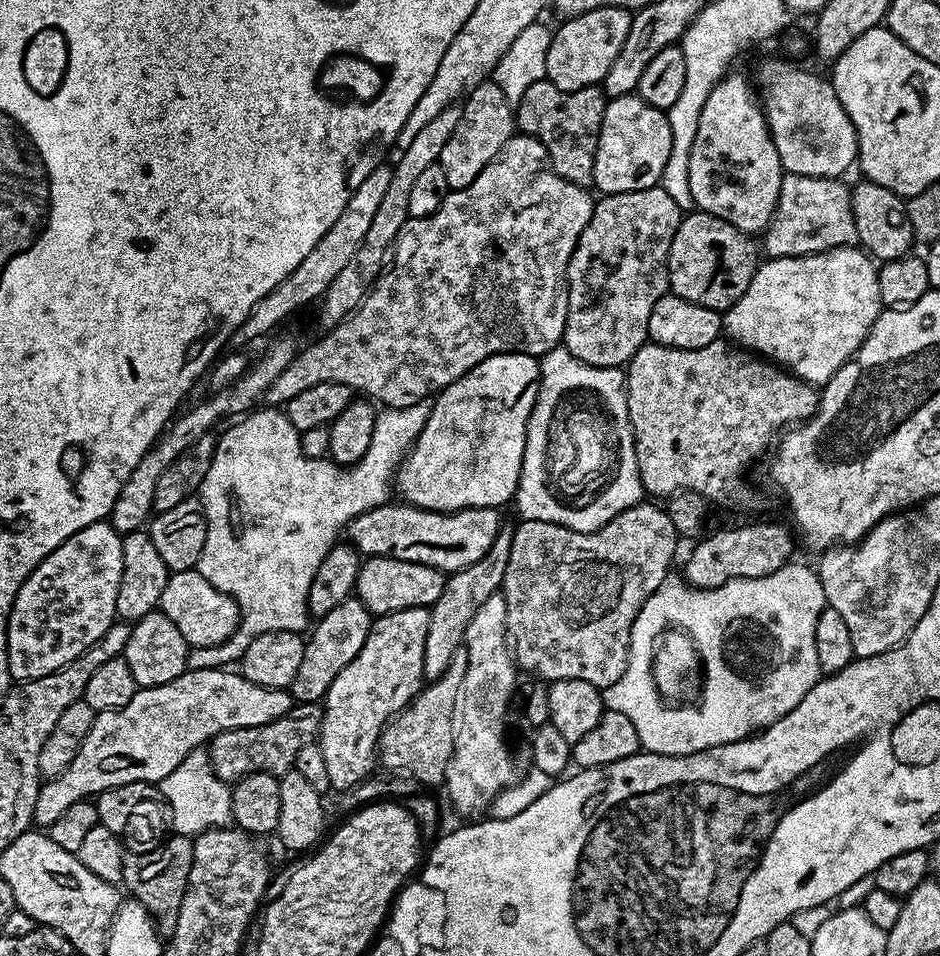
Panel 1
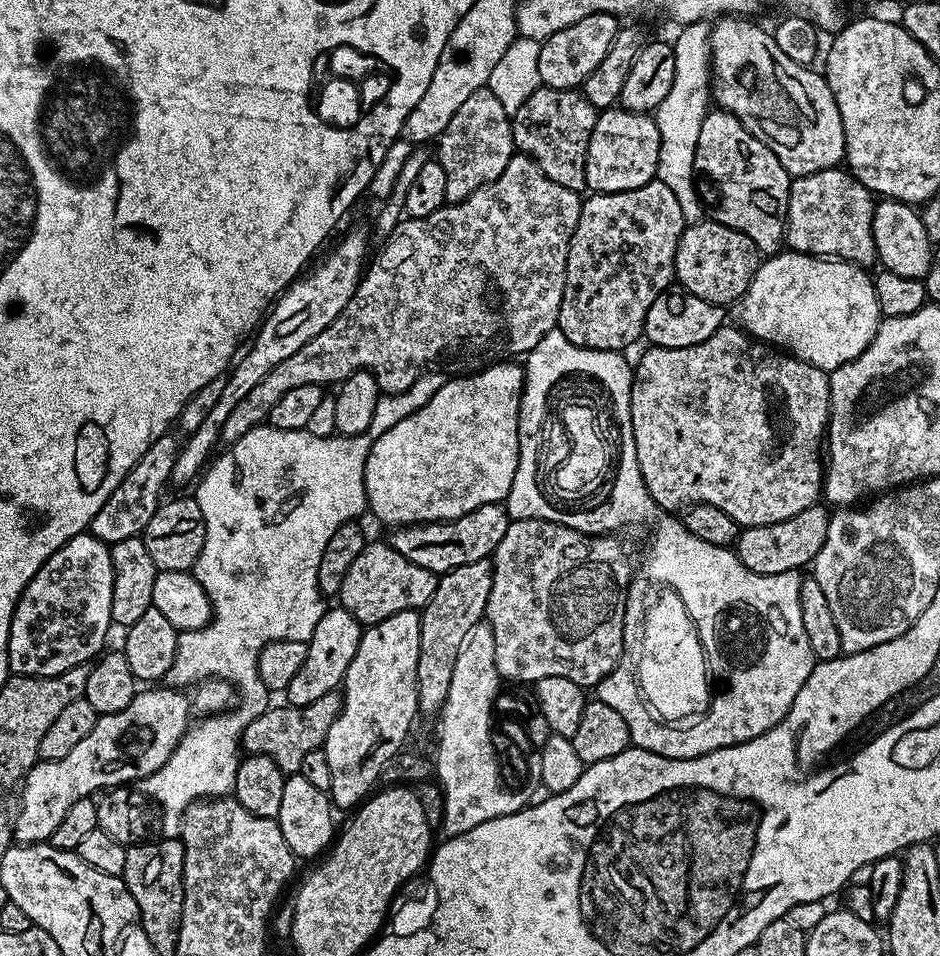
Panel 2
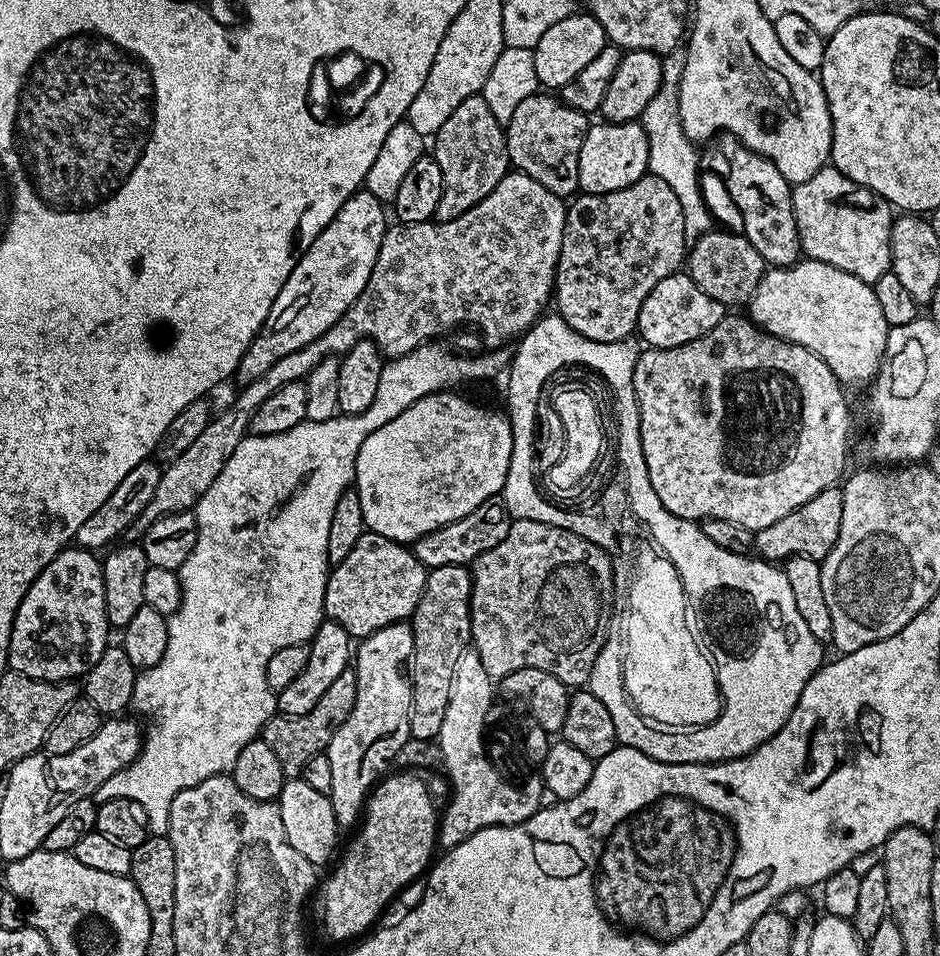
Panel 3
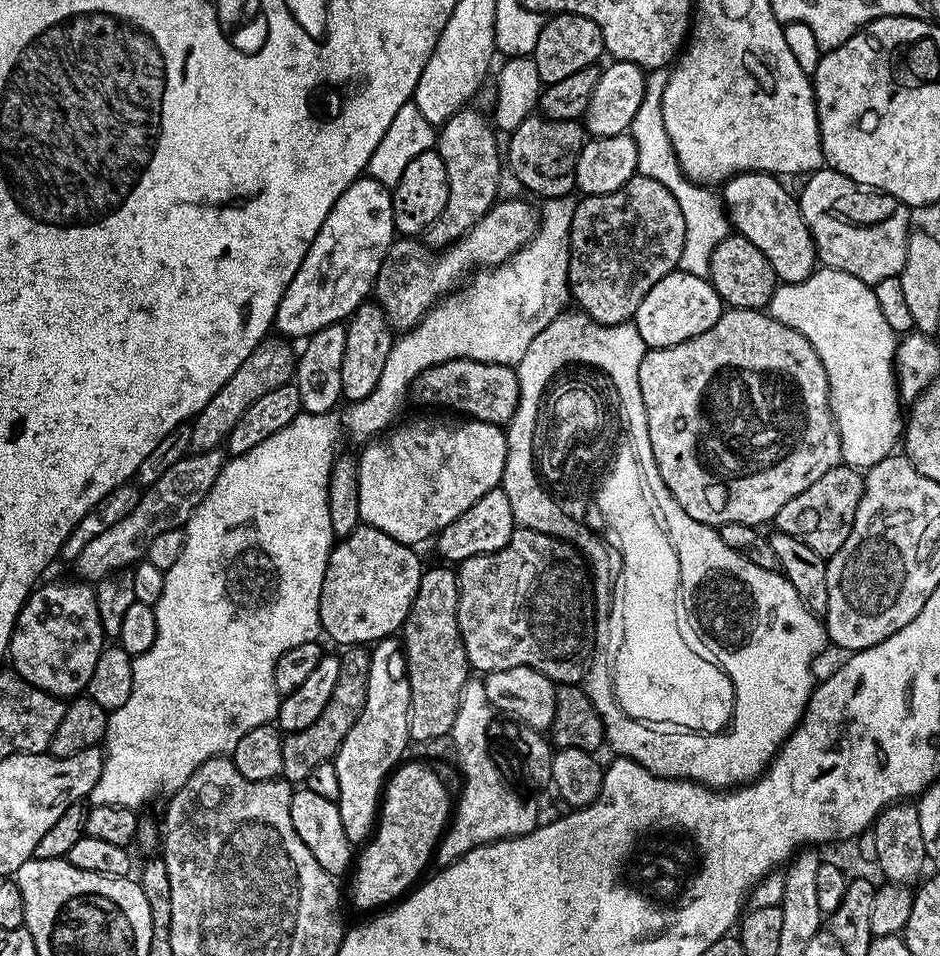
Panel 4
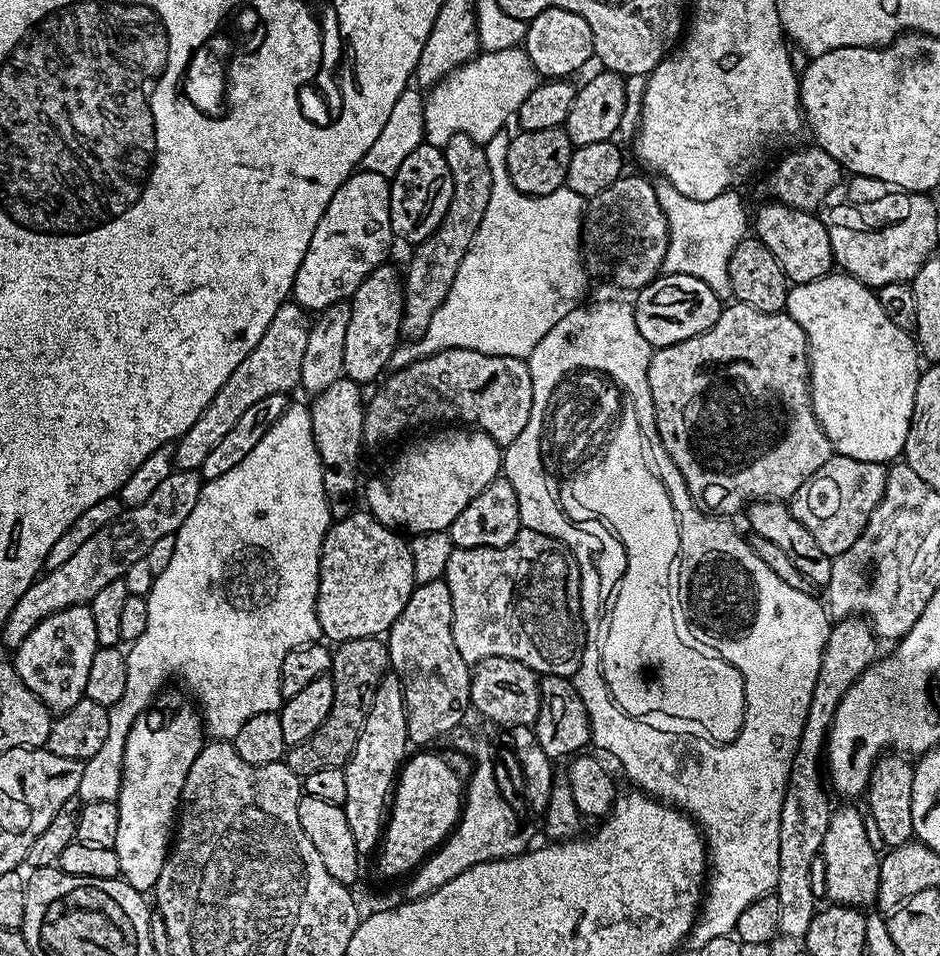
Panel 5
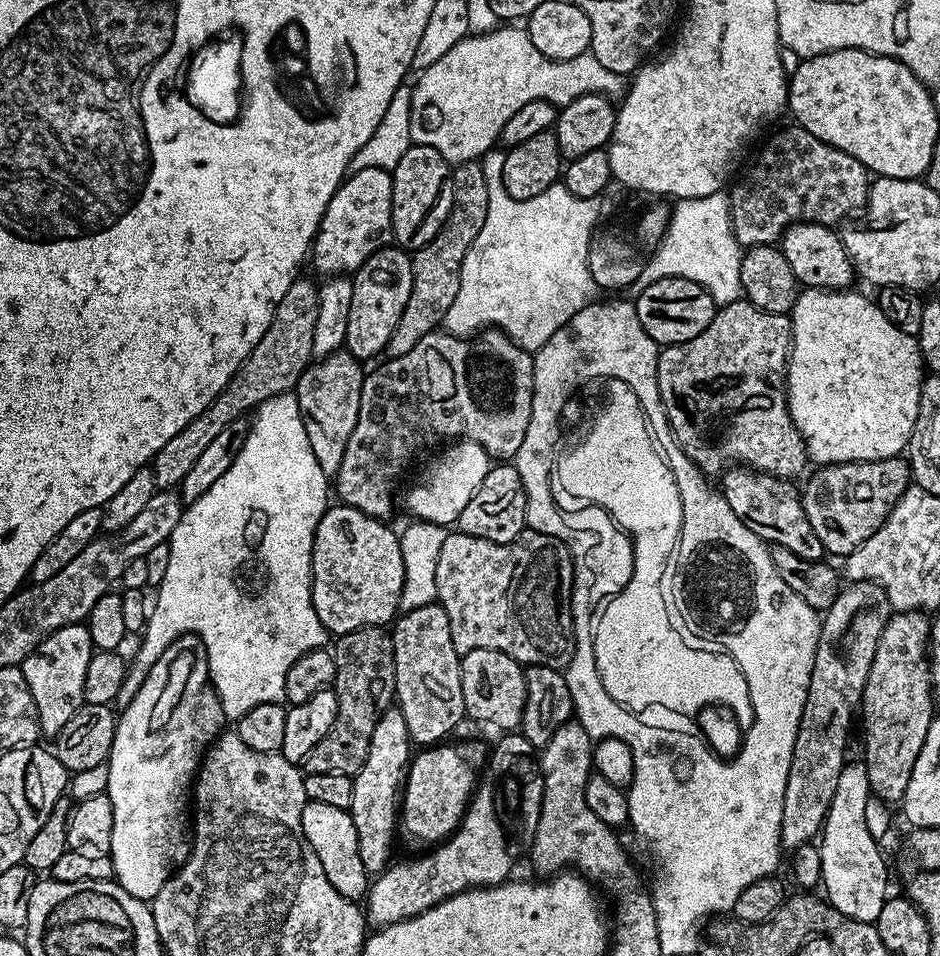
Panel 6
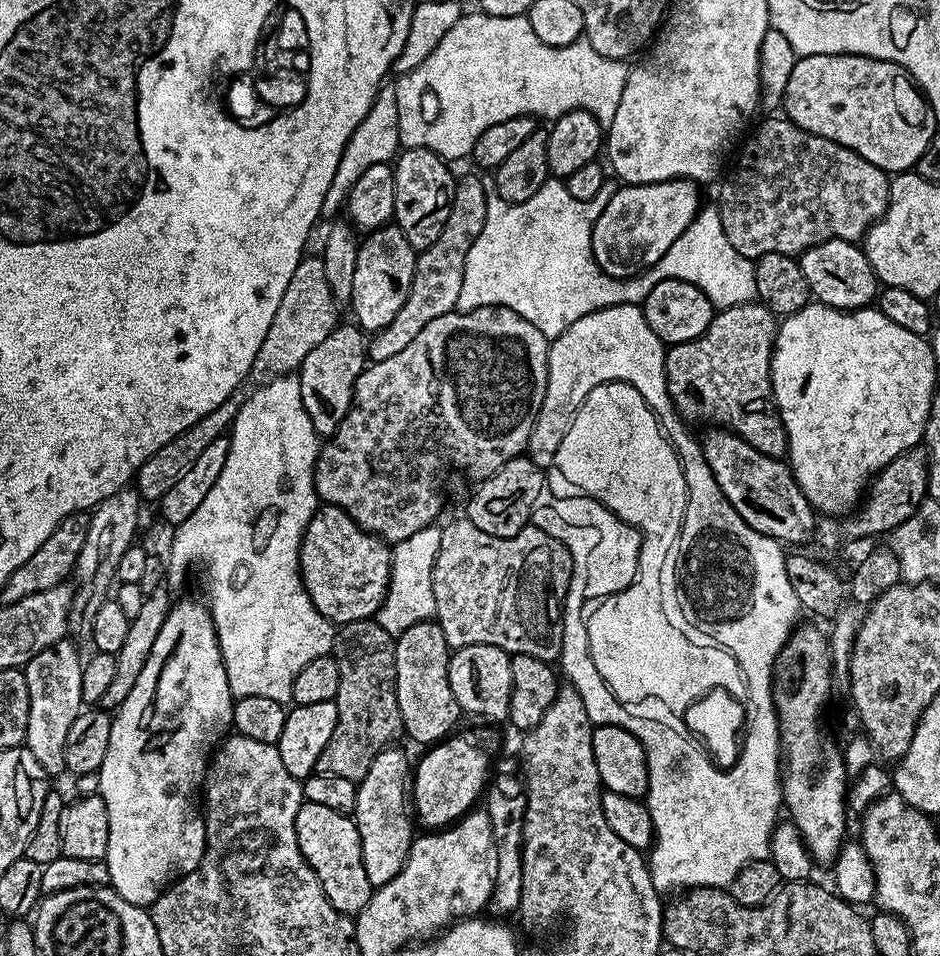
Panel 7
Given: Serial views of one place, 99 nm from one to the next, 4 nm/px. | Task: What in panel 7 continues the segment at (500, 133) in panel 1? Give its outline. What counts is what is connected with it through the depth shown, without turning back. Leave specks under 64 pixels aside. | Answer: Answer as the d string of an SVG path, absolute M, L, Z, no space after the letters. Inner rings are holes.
M457 175L455 181L456 185L454 186L452 205L450 206L450 218L446 218L446 226L442 226L442 234L438 238L438 242L434 242L434 246L423 249L417 255L410 294L406 294L406 302L402 302L402 310L398 310L396 317L390 321L390 326L386 326L381 332L375 333L368 340L368 360L373 364L386 362L386 358L401 352L409 342L414 342L415 336L427 324L434 322L434 318L442 318L442 314L455 309L458 294L464 288L462 286L462 274L466 266L466 254L470 250L474 238L478 238L478 234L482 234L482 226L486 226L486 202L488 201L483 179L479 175L477 177Z

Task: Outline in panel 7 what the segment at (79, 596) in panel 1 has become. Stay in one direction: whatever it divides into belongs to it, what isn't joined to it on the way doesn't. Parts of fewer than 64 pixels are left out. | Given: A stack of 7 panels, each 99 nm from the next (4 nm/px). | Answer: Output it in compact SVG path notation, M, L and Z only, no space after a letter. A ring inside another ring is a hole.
M65 638L46 646L42 654L34 654L22 671L26 686L30 690L30 722L26 726L26 746L42 766L49 777L56 778L59 772L65 771L64 751L66 750L66 733L74 723L74 718L82 710L82 655Z

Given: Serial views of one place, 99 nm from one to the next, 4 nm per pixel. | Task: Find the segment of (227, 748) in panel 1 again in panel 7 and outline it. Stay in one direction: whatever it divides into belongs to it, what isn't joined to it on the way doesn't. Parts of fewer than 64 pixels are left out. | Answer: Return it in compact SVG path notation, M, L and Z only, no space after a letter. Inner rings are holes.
M379 619L359 620L358 622L350 622L349 624L341 624L335 629L331 655L336 657L338 674L340 675L338 678L338 694L335 698L336 705L338 706L338 722L334 726L334 734L330 734L330 742L326 742L326 750L322 750L322 754L318 758L316 772L321 772L322 774L338 774L338 778L350 778L359 782L362 778L366 778L366 770L370 770L370 762L374 762L377 754L383 748L389 747L395 741L392 739L398 734L401 735L402 732L398 698L396 697L396 641L386 630L382 630Z

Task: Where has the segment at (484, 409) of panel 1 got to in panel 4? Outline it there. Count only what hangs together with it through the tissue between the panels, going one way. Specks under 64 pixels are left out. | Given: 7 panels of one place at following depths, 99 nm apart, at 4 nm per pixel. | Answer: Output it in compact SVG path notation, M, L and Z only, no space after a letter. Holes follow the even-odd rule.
M452 418L449 424L424 424L421 428L396 428L393 427L385 440L380 440L377 444L372 444L361 456L358 456L358 467L360 469L360 489L358 490L358 502L360 503L360 518L367 527L377 528L392 538L409 546L420 546L423 540L431 541L439 533L440 529L447 524L452 524L474 502L478 502L486 493L493 491L500 484L500 479L504 473L505 454L508 452L506 446L506 432L501 425L482 422L471 418Z

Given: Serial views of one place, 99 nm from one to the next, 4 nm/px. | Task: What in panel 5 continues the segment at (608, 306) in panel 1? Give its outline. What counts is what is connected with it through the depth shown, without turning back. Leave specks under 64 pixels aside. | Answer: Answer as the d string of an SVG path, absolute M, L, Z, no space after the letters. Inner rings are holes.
M621 175L619 180L606 186L606 190L602 190L587 201L582 229L582 259L593 277L609 276L620 288L639 290L661 275L668 250L670 225L663 206L658 202L655 183L651 179L648 181L647 175L644 175L645 177L628 175Z

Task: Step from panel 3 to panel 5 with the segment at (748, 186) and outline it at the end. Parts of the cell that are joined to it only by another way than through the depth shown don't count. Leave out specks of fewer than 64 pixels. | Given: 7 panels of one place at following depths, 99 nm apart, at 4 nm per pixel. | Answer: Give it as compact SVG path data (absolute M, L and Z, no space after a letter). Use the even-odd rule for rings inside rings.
M779 202L767 203L757 210L756 218L754 214L754 236L763 242L770 254L774 254L774 258L778 258L789 281L792 284L805 284L829 275L833 271L834 261L830 234L824 220L816 217L815 211L807 212Z

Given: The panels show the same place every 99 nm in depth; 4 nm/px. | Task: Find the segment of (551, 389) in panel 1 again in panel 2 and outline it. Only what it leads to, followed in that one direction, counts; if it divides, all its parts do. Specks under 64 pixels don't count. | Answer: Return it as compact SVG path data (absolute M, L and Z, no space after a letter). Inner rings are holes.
M553 330L534 346L534 350L526 353L523 361L524 369L524 389L520 395L520 409L518 410L518 470L514 470L514 482L510 482L510 490L506 507L509 517L512 520L518 519L546 519L555 524L566 526L570 530L578 530L589 534L616 534L619 533L620 524L636 524L639 520L652 520L658 513L658 505L648 493L647 486L644 485L642 470L638 466L638 454L634 446L634 430L632 429L632 415L630 414L629 402L632 401L632 374L633 365L628 364L627 355L620 352L607 352L606 350L590 350L589 348L579 348L566 338L559 330ZM584 369L584 372L596 373L596 376L603 377L604 384L611 388L612 396L615 397L616 405L621 422L626 425L624 429L624 468L620 468L619 481L616 482L615 492L613 492L613 503L597 510L589 515L563 515L561 511L555 511L553 507L545 503L538 490L539 480L537 472L540 467L538 460L534 458L534 442L538 429L540 429L540 419L544 397L549 384L555 377L560 376L562 370Z

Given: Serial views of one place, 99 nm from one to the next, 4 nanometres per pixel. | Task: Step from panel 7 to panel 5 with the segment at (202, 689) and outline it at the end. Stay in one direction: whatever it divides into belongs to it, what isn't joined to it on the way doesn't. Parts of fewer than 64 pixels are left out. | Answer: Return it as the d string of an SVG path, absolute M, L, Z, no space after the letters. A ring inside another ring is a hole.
M180 704L173 712L141 712L126 738L124 773L120 779L120 795L115 799L118 806L115 849L120 876L142 894L155 889L162 866L168 860L186 774L190 774L194 758L198 758L206 743L202 717L189 704Z

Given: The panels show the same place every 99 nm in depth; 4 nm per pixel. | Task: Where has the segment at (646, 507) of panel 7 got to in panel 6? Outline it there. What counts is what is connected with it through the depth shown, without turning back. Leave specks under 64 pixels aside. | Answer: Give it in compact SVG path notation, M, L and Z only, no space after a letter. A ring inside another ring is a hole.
M613 380L608 391L607 407L603 407L595 432L571 453L560 467L561 480L569 492L608 504L612 512L629 525L635 533L634 578L628 590L608 608L604 623L600 624L597 649L594 658L598 662L598 674L606 694L614 698L628 711L644 708L644 704L668 704L668 708L684 708L688 718L708 708L711 703L730 706L737 720L748 720L750 690L738 662L730 653L720 656L712 648L700 648L700 644L688 644L688 636L680 632L682 614L676 605L676 549L679 547L682 526L681 494L678 492L673 471L668 466L668 452L660 444L660 436L650 431L644 408L636 391L629 383Z

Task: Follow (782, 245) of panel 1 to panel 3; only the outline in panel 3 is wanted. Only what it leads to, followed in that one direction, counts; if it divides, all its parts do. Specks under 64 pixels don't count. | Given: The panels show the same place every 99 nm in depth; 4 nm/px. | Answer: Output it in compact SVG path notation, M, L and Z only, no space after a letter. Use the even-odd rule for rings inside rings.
M825 166L822 170L818 170L818 174L814 174L814 178L810 178L806 182L802 182L793 187L792 209L794 210L794 218L796 219L798 234L800 235L800 246L803 255L807 257L807 259L821 260L830 266L834 266L838 270L846 270L846 274L854 274L854 278L862 278L862 282L873 286L878 282L878 278L882 278L882 274L886 274L892 270L892 221L894 219L894 209L892 205L882 199L877 192L872 192L868 188L862 188L858 182L846 178L846 174L842 174L837 168Z

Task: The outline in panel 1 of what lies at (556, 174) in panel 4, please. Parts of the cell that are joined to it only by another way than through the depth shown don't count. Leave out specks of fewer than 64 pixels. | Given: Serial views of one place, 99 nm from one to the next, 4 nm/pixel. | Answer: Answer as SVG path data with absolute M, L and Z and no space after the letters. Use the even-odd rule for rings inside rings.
M548 79L534 82L515 105L517 129L525 136L532 136L546 146L552 169L579 188L591 189L594 178L594 154L598 150L598 134L606 97L603 87L593 86L582 90L558 90Z

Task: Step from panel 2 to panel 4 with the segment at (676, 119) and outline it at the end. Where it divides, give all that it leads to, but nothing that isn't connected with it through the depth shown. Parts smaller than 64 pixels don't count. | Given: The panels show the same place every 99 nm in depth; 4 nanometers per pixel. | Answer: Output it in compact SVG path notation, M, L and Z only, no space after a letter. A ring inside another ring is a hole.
M653 68L647 73L646 94L642 94L642 106L634 114L634 122L630 135L634 146L640 152L641 161L648 160L646 175L654 178L654 182L662 182L670 194L678 202L678 210L682 210L682 222L686 222L686 242L682 250L679 271L695 276L707 277L710 270L710 258L718 246L730 235L730 217L724 207L723 199L716 196L711 187L696 183L684 175L674 154L674 146L670 142L670 134L666 134L666 122L662 122L662 90L666 90L668 68Z

